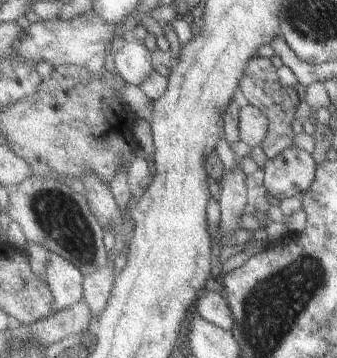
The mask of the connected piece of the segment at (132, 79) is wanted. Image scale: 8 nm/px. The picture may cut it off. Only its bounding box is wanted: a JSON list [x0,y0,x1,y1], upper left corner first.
[113,33,154,87]

